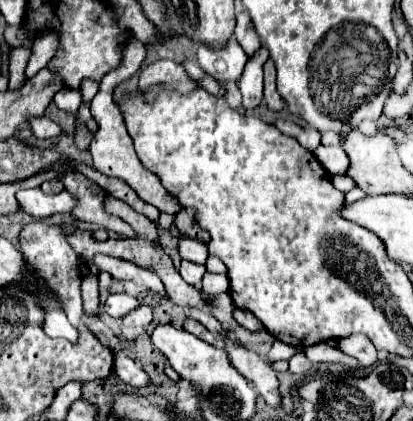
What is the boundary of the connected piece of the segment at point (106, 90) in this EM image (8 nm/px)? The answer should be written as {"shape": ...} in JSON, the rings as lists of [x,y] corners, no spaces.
{"shape":[[[138,39],[128,41],[128,45],[126,45],[126,49],[124,49],[124,61],[122,61],[122,65],[120,65],[118,69],[107,73],[102,78],[102,81],[100,81],[100,89],[98,89],[96,97],[92,99],[92,103],[90,103],[90,113],[92,113],[92,117],[94,117],[96,123],[98,123],[98,133],[94,135],[94,141],[92,141],[92,145],[90,145],[90,153],[92,153],[94,161],[96,161],[96,169],[98,169],[100,173],[104,173],[104,175],[114,175],[114,177],[118,177],[118,179],[124,179],[124,181],[138,193],[138,197],[140,197],[142,201],[154,205],[154,207],[156,207],[158,211],[162,211],[162,213],[172,213],[172,215],[176,215],[176,213],[182,209],[180,203],[164,189],[164,185],[160,183],[160,179],[158,179],[154,173],[150,173],[150,171],[140,163],[140,159],[138,159],[138,155],[136,155],[136,151],[134,151],[134,147],[132,147],[132,139],[130,139],[130,135],[128,135],[128,131],[126,131],[124,117],[122,117],[120,109],[116,107],[116,103],[112,105],[114,89],[116,89],[120,83],[128,81],[132,75],[138,73],[138,69],[142,67],[144,57],[146,57],[146,47],[144,47],[144,43],[138,41]]]}

